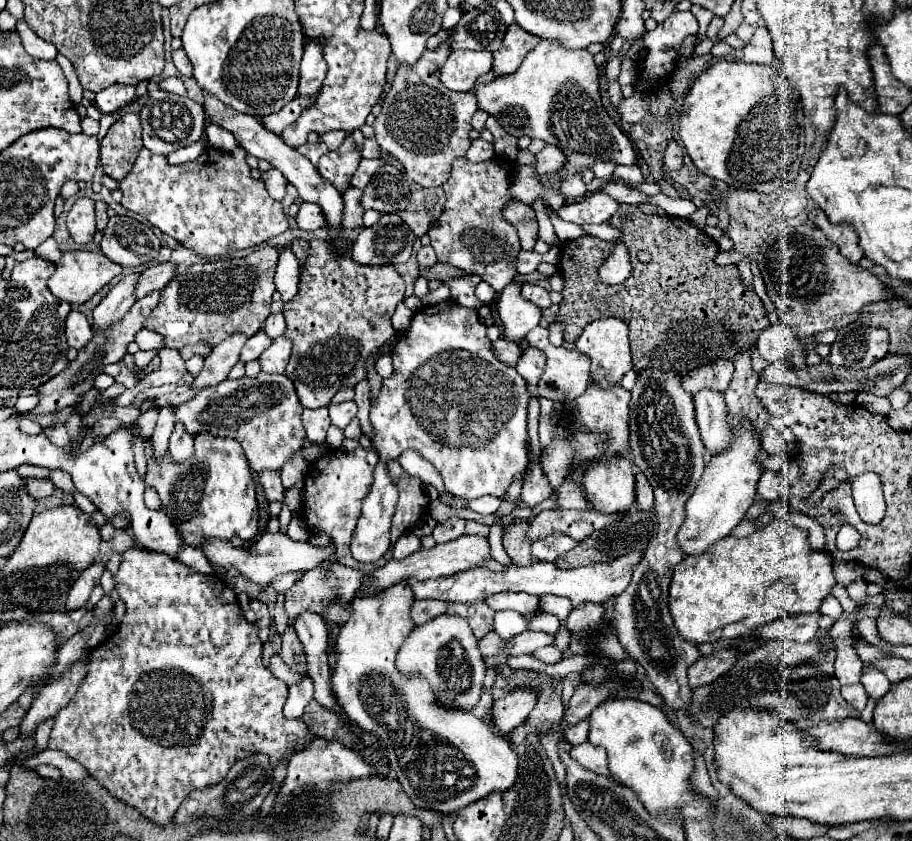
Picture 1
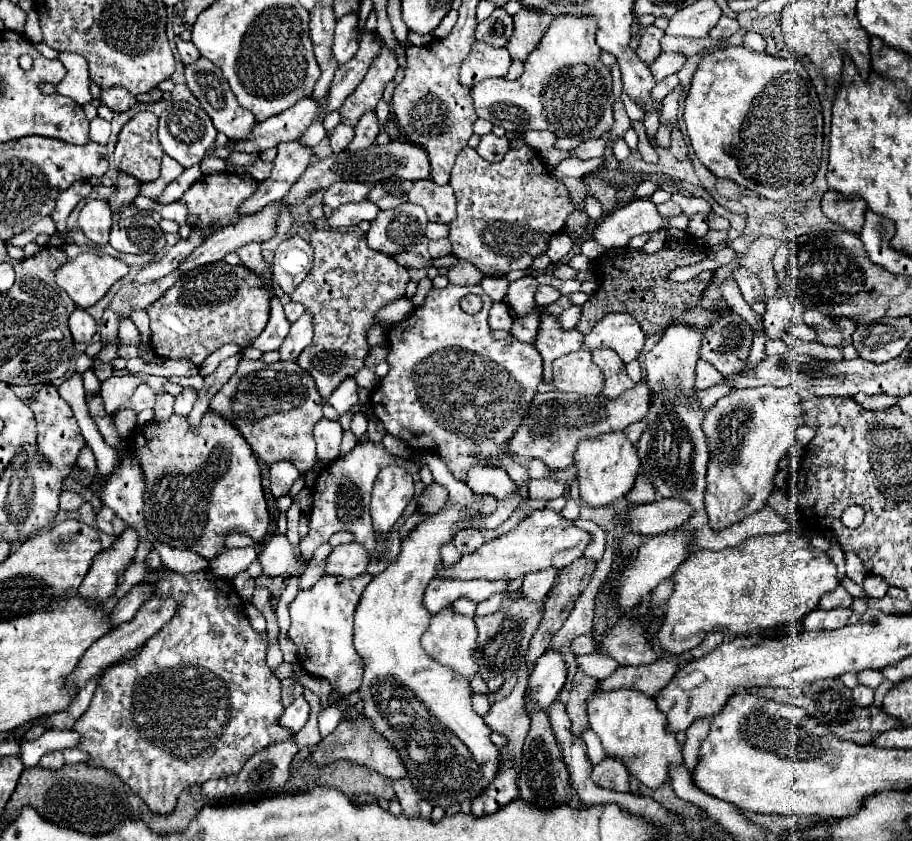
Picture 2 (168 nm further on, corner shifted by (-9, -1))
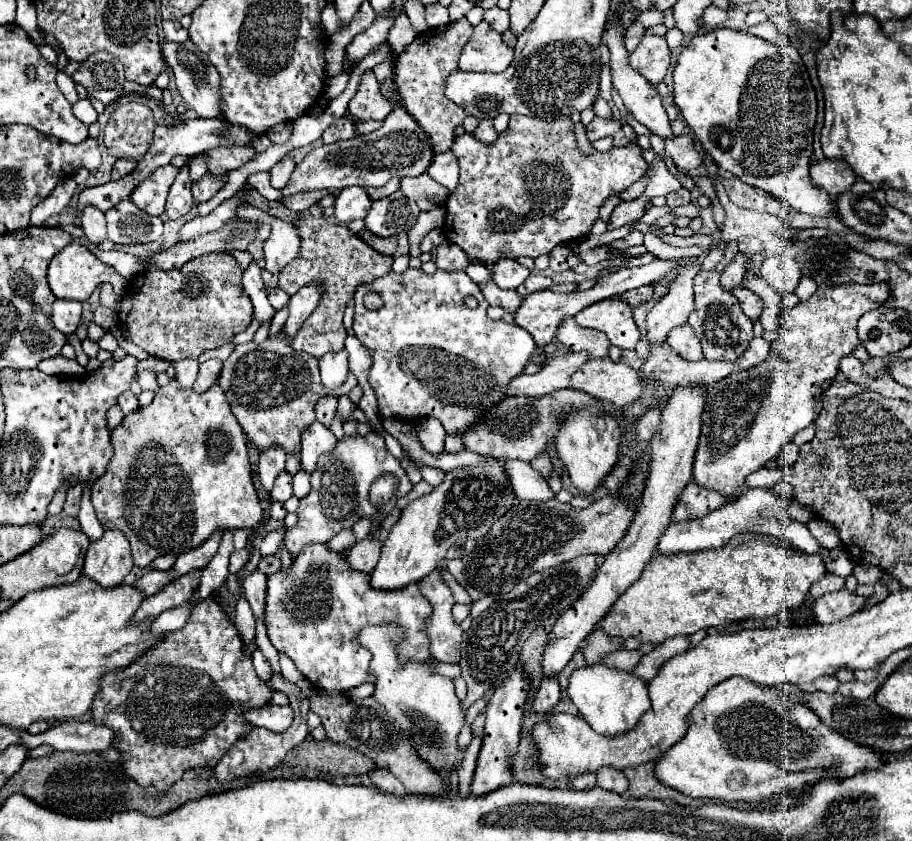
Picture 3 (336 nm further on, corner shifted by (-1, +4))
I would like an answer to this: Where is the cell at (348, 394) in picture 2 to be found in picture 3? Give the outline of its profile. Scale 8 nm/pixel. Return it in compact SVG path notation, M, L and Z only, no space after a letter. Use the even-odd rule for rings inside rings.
M326 354L326 358L320 360L320 374L322 374L322 386L328 392L338 390L348 376L348 354Z

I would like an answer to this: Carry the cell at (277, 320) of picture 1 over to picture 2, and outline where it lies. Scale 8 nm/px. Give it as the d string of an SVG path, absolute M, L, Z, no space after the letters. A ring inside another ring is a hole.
M288 301L288 303L284 305L284 311L286 311L286 319L288 319L290 323L294 323L294 321L302 315L304 305L302 305L302 303L294 303L294 301Z

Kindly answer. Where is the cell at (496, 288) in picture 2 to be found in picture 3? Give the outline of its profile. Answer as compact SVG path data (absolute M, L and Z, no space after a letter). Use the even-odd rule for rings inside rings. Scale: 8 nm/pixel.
M472 262L468 268L466 268L466 274L478 284L478 286L484 286L492 280L492 274L488 270L488 266L484 264L478 264L478 262Z

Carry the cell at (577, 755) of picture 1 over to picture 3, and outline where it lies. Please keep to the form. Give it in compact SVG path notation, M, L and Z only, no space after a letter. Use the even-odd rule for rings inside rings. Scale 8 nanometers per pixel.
M598 768L596 770L596 778L598 778L598 786L602 790L608 790L608 792L626 792L628 790L628 778L624 776L622 770L616 770L616 768Z

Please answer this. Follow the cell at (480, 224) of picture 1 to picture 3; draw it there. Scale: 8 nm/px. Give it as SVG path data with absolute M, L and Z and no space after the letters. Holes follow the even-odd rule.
M510 116L508 128L498 136L496 146L476 142L472 134L462 134L454 140L450 152L458 158L460 180L454 194L446 202L446 226L442 228L452 244L458 244L472 262L496 264L500 258L536 258L550 254L550 250L568 240L582 238L590 232L592 222L598 218L602 202L616 192L632 186L648 168L638 146L612 148L608 152L582 154L576 148L570 118L552 122L528 116Z

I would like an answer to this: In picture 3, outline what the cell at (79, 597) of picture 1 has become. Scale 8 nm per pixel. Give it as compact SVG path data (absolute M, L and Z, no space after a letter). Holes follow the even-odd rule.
M106 530L100 540L92 540L86 552L82 576L98 582L102 588L112 588L132 570L130 544L120 530Z

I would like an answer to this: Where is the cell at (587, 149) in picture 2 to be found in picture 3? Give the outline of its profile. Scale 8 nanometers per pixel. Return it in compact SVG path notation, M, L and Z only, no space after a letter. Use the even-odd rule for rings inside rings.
M594 116L594 120L586 126L586 136L588 136L590 142L596 142L596 140L600 140L600 138L614 136L614 134L620 130L620 126L622 126L622 124L620 124L618 120L614 120L614 118L606 120L606 118Z

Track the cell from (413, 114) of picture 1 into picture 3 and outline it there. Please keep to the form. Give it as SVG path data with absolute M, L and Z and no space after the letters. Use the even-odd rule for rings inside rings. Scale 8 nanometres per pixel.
M466 18L440 28L430 28L418 34L416 40L410 46L406 46L406 50L398 54L394 62L394 84L402 98L402 106L422 126L422 130L430 138L430 146L434 154L442 154L450 150L454 142L454 128L460 126L462 120L466 118L466 112L444 96L444 86L446 86L446 78L454 70L458 70L460 50L468 42L472 30L474 28Z

